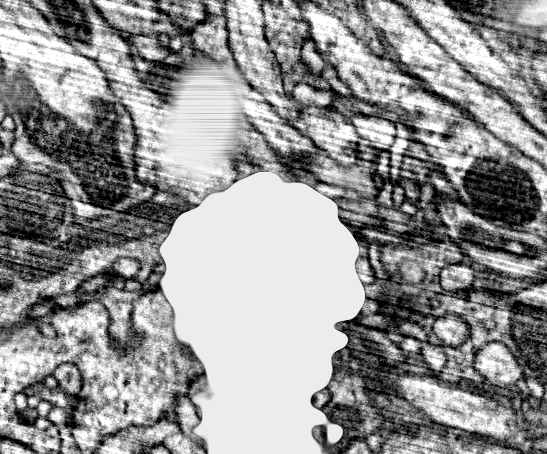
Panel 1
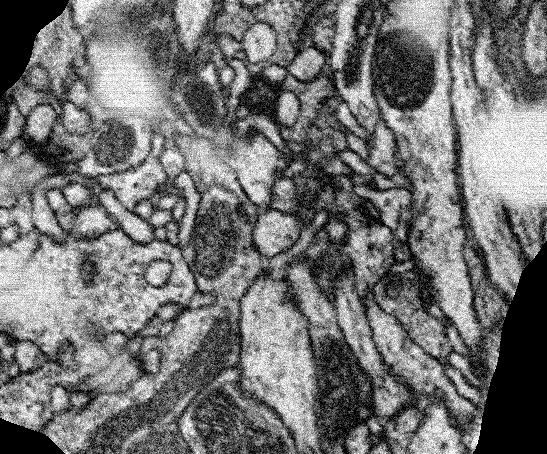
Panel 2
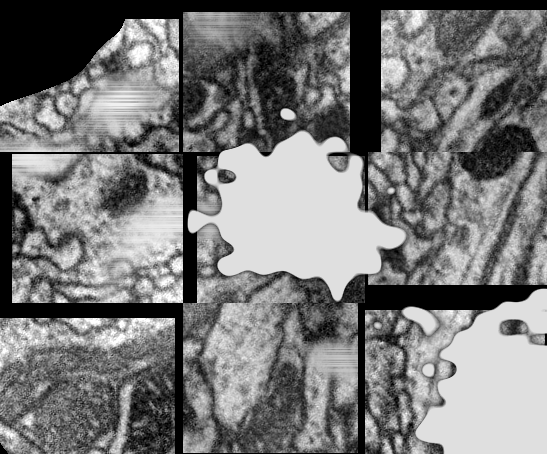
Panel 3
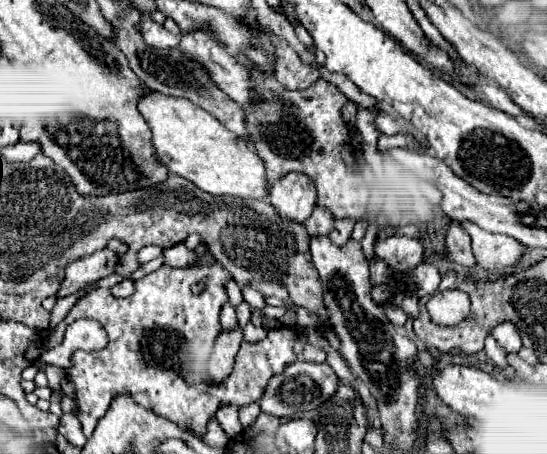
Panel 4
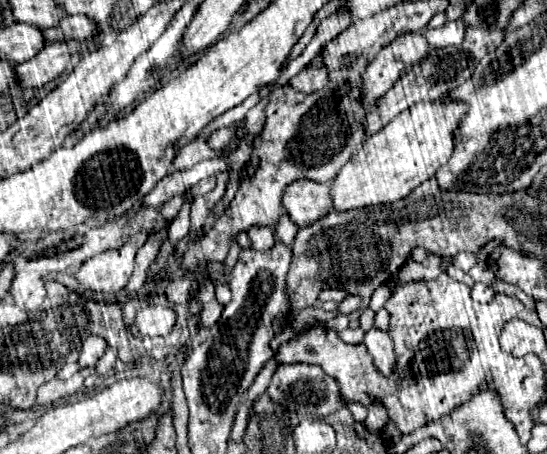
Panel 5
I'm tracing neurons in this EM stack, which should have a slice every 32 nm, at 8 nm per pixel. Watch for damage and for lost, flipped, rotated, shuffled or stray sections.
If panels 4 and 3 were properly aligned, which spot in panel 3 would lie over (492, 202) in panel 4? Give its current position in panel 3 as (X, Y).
(476, 132)

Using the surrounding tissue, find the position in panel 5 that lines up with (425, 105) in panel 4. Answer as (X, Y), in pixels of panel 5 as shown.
(173, 119)

